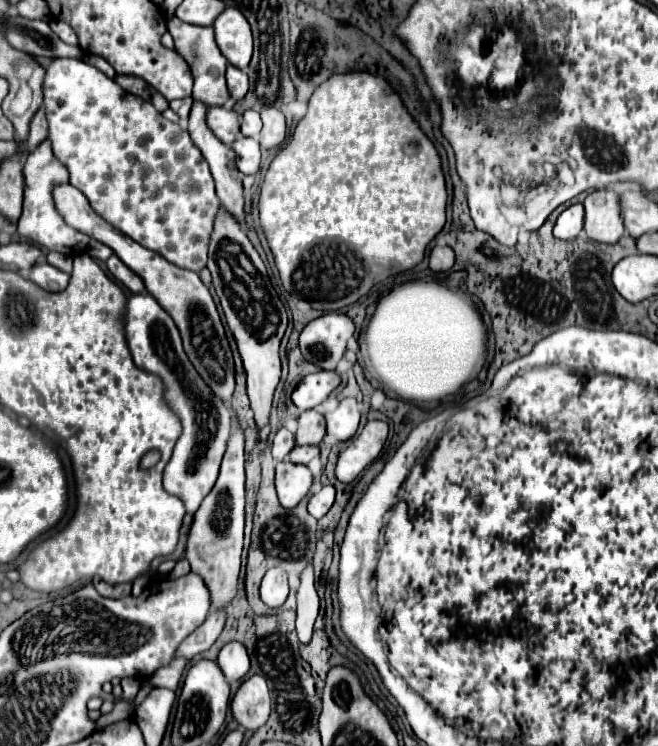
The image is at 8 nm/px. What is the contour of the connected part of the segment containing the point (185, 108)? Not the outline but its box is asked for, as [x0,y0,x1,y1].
[170,98,192,128]

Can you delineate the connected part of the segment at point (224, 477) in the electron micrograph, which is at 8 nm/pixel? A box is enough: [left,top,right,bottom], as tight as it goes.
[186,416,244,608]

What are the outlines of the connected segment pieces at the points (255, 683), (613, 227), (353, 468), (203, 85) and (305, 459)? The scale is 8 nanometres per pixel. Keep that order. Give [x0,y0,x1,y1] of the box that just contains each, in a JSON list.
[[232,676,270,730],[584,190,624,244],[336,420,388,482],[168,16,230,106],[288,446,320,464]]

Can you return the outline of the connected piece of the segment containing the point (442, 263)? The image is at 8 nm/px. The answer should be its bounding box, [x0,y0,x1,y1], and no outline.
[430,246,454,272]

